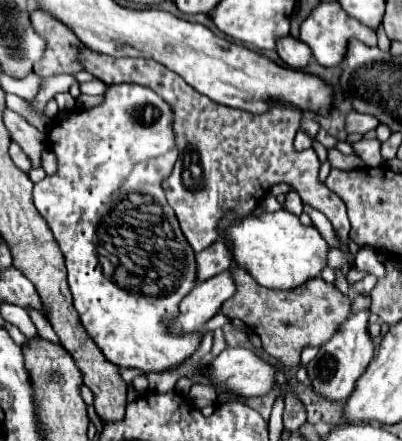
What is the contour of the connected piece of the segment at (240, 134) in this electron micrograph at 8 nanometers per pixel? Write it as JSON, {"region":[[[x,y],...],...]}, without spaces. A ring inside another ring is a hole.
{"region":[[[88,48],[82,50],[80,60],[84,68],[104,84],[110,86],[134,82],[148,86],[172,106],[180,156],[170,178],[162,182],[162,188],[194,252],[202,252],[222,238],[224,230],[220,228],[220,220],[228,212],[234,212],[236,220],[242,220],[254,210],[254,206],[260,204],[274,184],[286,182],[300,194],[304,204],[320,210],[332,222],[334,230],[344,242],[342,252],[346,254],[350,224],[344,202],[318,180],[320,160],[314,149],[300,154],[294,150],[292,140],[298,132],[302,116],[294,106],[272,104],[268,114],[250,114],[212,102],[210,98],[192,90],[176,72],[170,72],[154,60],[124,58],[124,62],[118,62],[112,56],[104,56]]]}

